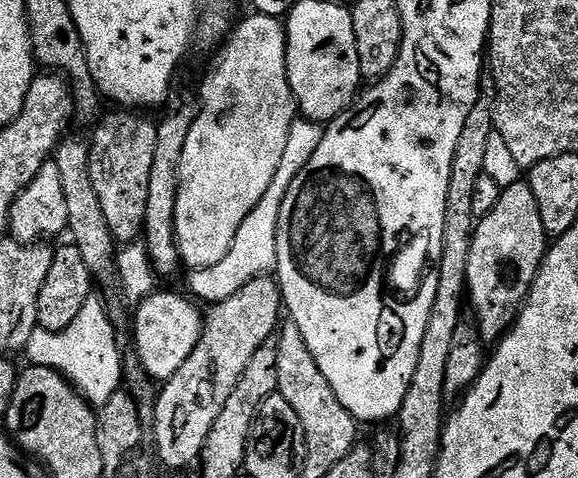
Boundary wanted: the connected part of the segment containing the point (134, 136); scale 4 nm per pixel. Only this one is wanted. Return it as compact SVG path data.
M121 107L109 113L91 136L91 184L103 207L103 216L113 240L133 243L145 232L147 219L147 187L151 180L151 163L155 156L157 121L141 111Z

